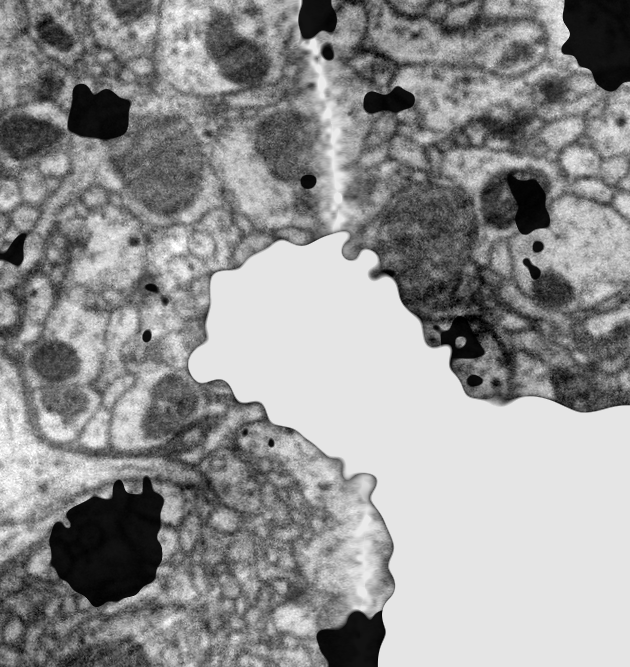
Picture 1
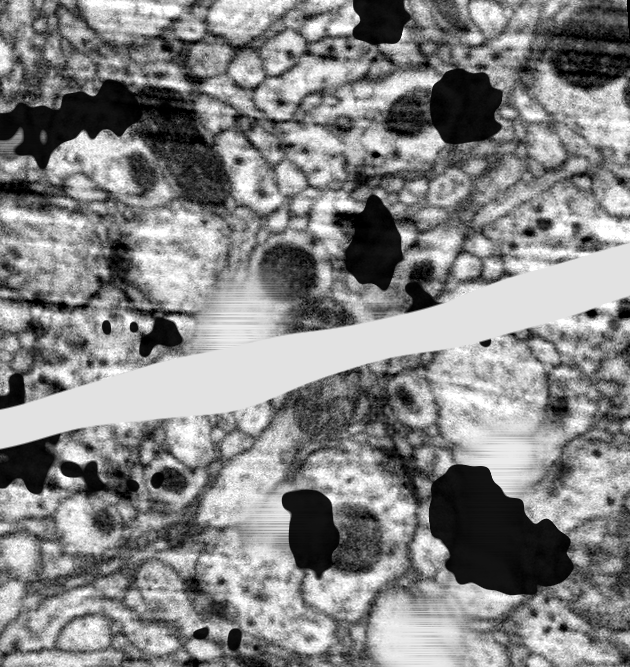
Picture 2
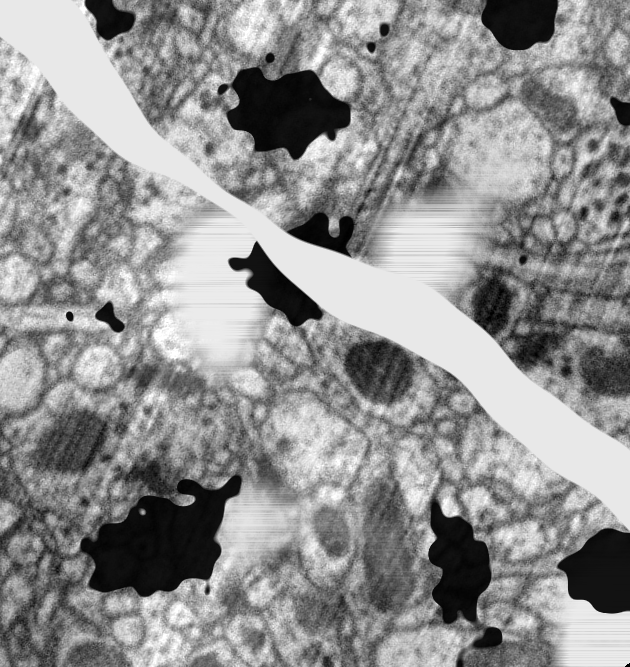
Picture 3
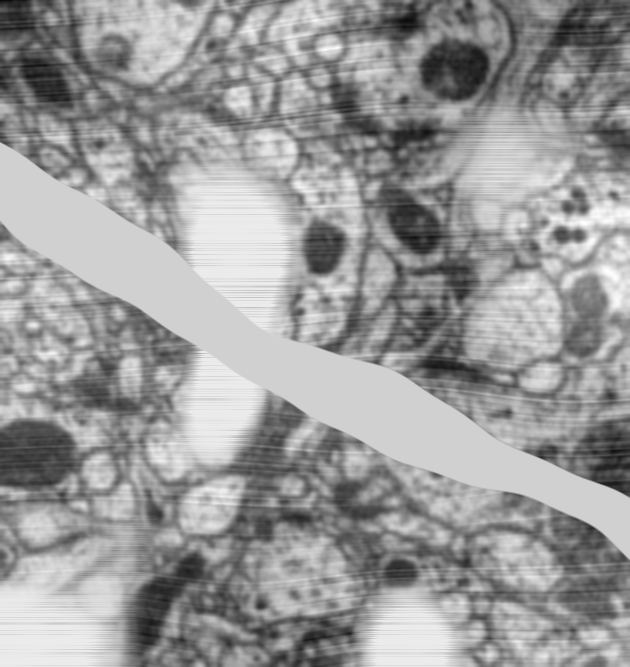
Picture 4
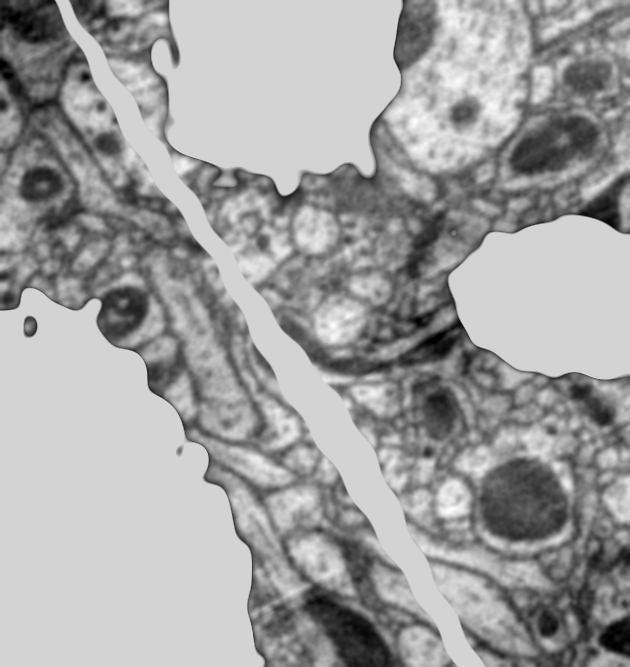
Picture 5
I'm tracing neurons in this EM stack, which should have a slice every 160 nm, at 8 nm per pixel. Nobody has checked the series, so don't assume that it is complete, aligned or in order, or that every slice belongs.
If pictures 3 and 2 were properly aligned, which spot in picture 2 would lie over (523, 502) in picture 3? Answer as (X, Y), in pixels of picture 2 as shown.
(310, 85)

